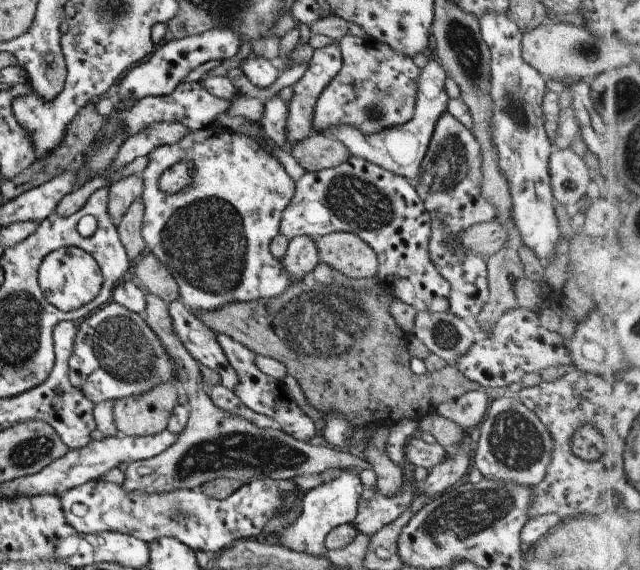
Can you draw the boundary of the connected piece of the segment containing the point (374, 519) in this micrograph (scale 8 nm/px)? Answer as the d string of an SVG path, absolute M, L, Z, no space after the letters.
M409 475L404 477L401 490L392 497L382 495L378 488L365 486L358 500L357 516L350 524L358 532L368 535L376 533L410 508L412 501L417 496L418 489L414 486L414 481Z

